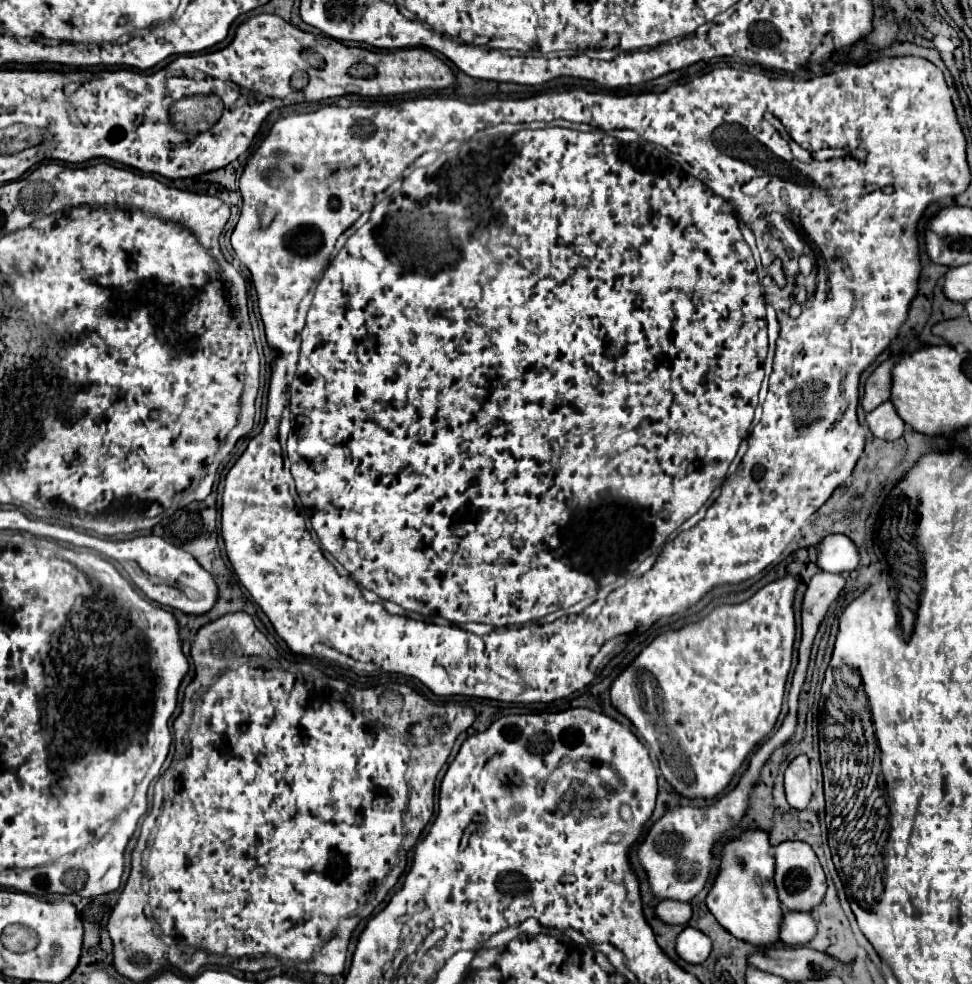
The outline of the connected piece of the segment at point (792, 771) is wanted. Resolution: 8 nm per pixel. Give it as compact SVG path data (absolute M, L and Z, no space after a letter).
M798 755L786 769L784 777L784 791L790 807L806 809L812 797L810 787L810 763L806 755Z

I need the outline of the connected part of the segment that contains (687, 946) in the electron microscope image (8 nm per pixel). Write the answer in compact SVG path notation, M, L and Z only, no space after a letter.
M686 927L676 939L678 957L692 965L704 963L710 955L710 949L712 949L712 941L702 931L696 931L694 927Z

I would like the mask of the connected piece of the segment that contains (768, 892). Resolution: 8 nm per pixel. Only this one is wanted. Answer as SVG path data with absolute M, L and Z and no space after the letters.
M762 829L754 831L744 831L740 837L730 839L722 851L720 851L720 869L716 873L714 885L706 895L706 907L710 913L716 917L716 921L730 931L734 937L748 941L752 945L774 945L776 939L776 927L780 927L780 899L776 895L774 887L774 857L770 855L770 843L768 843L768 833Z

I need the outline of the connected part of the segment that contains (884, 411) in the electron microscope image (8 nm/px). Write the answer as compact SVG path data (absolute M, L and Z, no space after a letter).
M888 401L882 403L880 407L876 407L872 413L868 413L866 423L868 423L872 435L878 439L884 439L884 441L900 439L906 429L904 421L900 421L892 403L888 403Z

